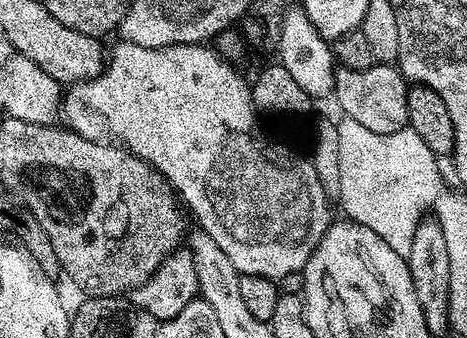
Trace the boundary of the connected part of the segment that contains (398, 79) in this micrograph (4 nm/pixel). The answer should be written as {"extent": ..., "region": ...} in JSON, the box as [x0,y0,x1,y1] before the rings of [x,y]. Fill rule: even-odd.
{"extent":[333,62,408,134],"region":[[[377,62],[371,68],[351,72],[347,68],[339,68],[335,74],[335,91],[333,100],[339,103],[342,115],[348,120],[361,122],[365,130],[373,130],[373,134],[393,134],[404,131],[408,127],[407,122],[407,89],[408,81],[398,67],[387,62]]]}

